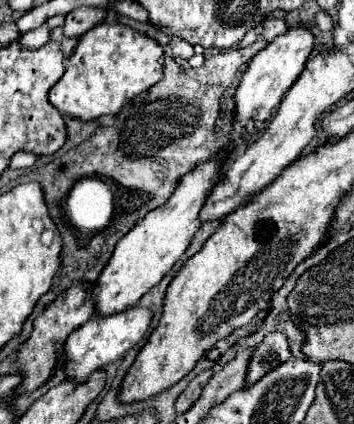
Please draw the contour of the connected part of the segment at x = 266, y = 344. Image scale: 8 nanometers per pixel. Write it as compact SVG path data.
M281 332L267 334L265 340L253 352L253 358L249 362L249 372L247 372L247 384L255 384L271 368L277 368L289 358L291 358L291 350L287 338Z

